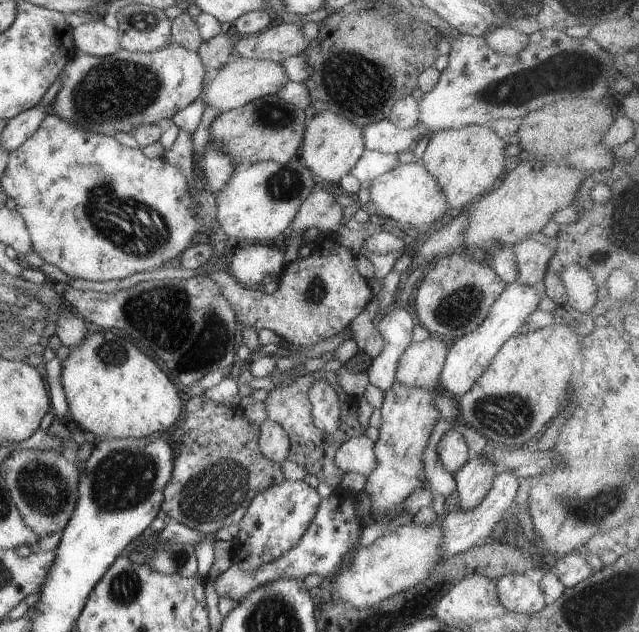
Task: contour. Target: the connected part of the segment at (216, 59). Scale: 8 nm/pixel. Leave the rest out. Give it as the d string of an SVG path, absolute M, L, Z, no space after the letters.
M233 31L221 33L213 39L202 42L196 50L203 61L203 66L207 72L219 70L229 61L229 56L234 53L234 43L237 36Z

